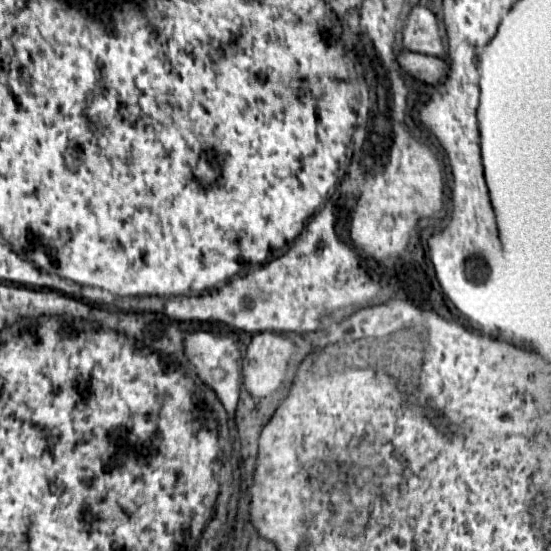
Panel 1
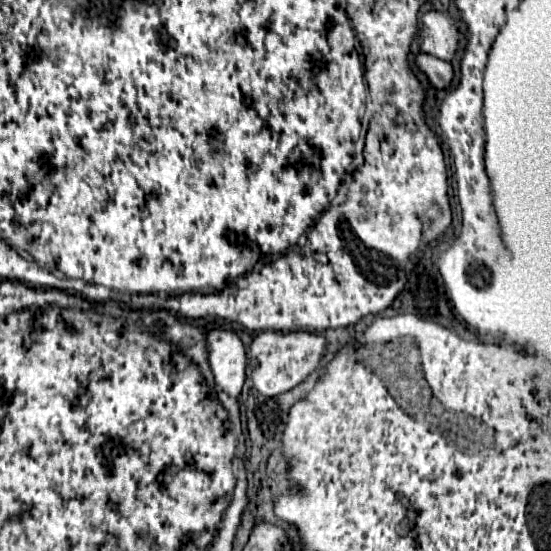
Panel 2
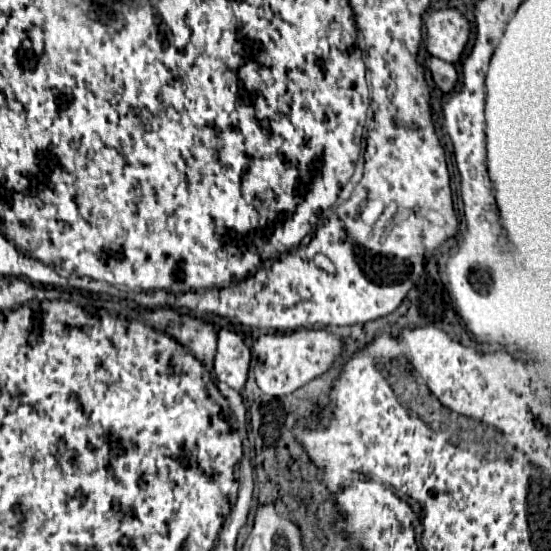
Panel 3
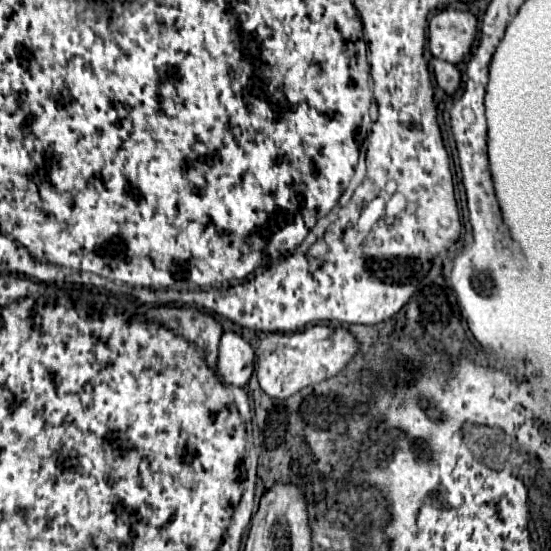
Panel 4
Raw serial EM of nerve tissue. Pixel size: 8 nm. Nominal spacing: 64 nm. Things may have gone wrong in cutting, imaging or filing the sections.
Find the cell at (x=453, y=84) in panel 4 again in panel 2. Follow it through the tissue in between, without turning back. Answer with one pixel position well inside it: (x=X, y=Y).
(x=439, y=72)

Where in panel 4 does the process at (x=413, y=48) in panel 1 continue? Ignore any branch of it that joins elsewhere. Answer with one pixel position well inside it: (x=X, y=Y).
(x=452, y=33)

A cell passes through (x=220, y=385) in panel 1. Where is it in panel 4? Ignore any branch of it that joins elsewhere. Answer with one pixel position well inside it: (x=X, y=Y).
(x=235, y=356)

